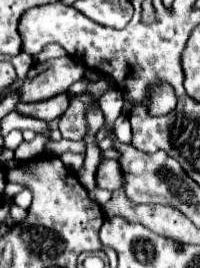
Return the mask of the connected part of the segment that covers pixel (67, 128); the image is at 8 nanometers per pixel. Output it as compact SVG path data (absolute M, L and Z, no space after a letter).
M88 93L76 95L70 101L70 107L59 120L58 128L64 139L74 139L80 141L86 133L86 119L84 119L84 111L88 105L96 103L96 99Z

